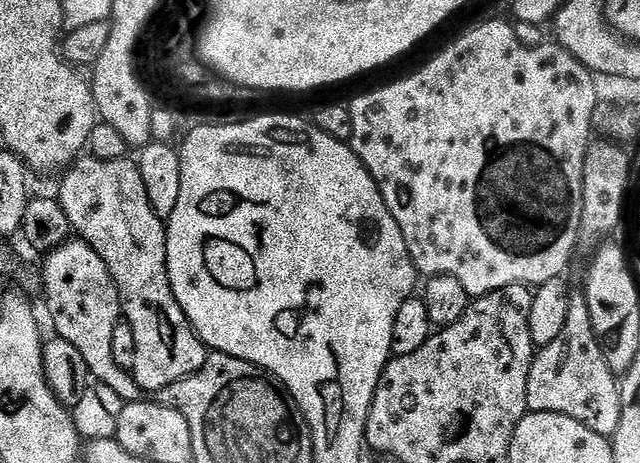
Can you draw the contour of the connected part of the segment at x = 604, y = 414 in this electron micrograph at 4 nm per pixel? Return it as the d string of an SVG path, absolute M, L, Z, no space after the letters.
M572 290L569 301L569 317L553 345L538 348L537 357L529 369L527 390L528 412L561 413L581 421L593 433L613 437L617 425L621 425L621 383L609 369L601 345L593 333L593 321L589 321L589 305L582 290Z

